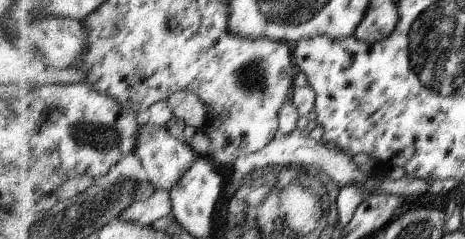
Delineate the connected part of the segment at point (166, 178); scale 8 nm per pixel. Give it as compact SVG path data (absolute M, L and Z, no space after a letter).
M146 120L144 128L140 130L138 136L140 144L136 155L140 157L141 163L146 169L149 181L153 184L156 190L166 190L170 192L186 174L186 170L190 170L198 158L198 154L192 149L189 142L185 141L181 135L170 132L167 126L154 126Z

